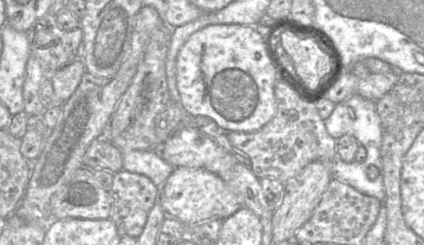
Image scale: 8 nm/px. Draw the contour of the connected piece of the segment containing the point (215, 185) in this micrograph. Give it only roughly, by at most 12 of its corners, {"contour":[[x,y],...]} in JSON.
{"contour":[[176,167],[159,187],[166,216],[226,219],[242,206],[216,174]]}

